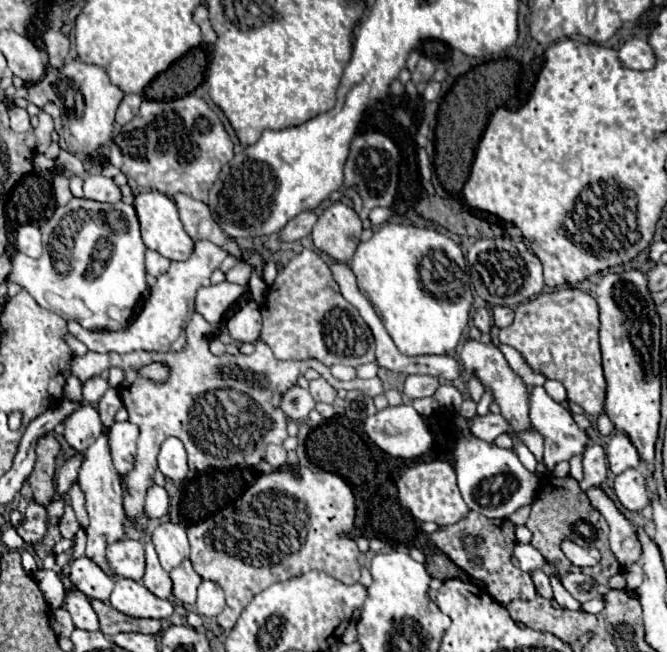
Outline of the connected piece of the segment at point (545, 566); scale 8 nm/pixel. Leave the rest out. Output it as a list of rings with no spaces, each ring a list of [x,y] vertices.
[[[517,542],[515,552],[513,552],[513,564],[515,564],[517,568],[521,568],[523,572],[529,572],[529,574],[531,574],[533,570],[541,570],[543,574],[561,578],[559,572],[557,572],[557,568],[555,568],[539,550],[535,550],[531,544],[519,544],[519,542]]]

